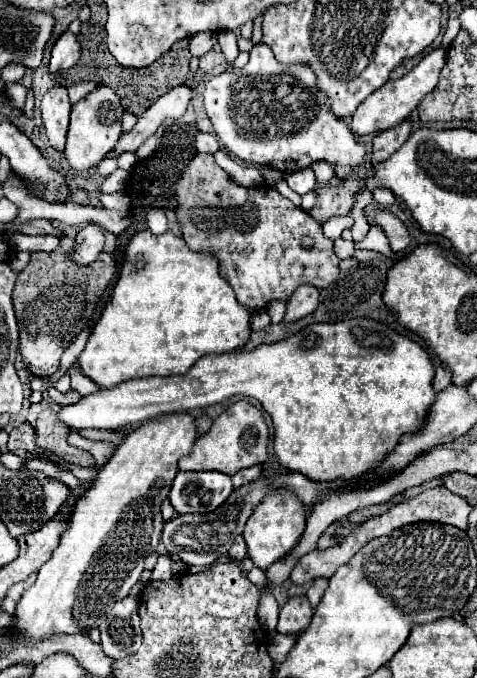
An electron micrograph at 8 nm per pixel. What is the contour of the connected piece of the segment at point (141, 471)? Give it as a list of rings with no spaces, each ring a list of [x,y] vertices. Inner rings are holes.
[[[186,413],[162,415],[126,437],[126,441],[112,455],[112,459],[100,469],[90,489],[78,497],[70,513],[68,527],[62,533],[62,539],[54,549],[50,561],[38,571],[38,581],[22,595],[16,611],[16,627],[22,639],[38,641],[54,633],[90,633],[106,617],[106,607],[112,609],[116,601],[124,599],[130,593],[132,585],[140,579],[146,555],[152,553],[160,541],[164,525],[160,505],[168,497],[172,481],[178,473],[178,459],[190,453],[194,441],[196,425],[194,419]]]

